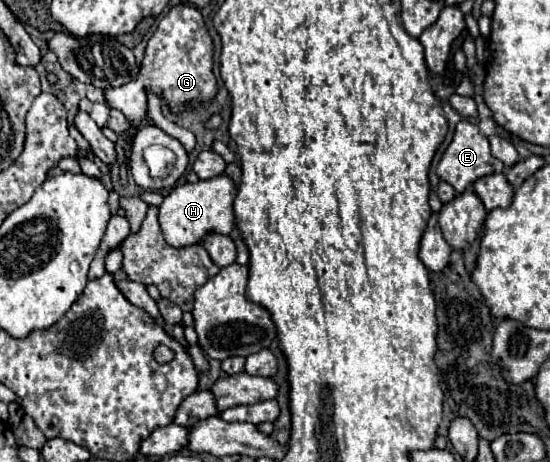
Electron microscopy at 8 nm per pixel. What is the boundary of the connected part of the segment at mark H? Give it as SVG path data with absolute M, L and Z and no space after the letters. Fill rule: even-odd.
M221 174L211 180L199 180L195 184L181 184L175 186L159 206L159 224L163 228L167 244L181 248L199 244L205 234L229 234L235 226L233 220L233 198L235 198L235 184L229 176Z

